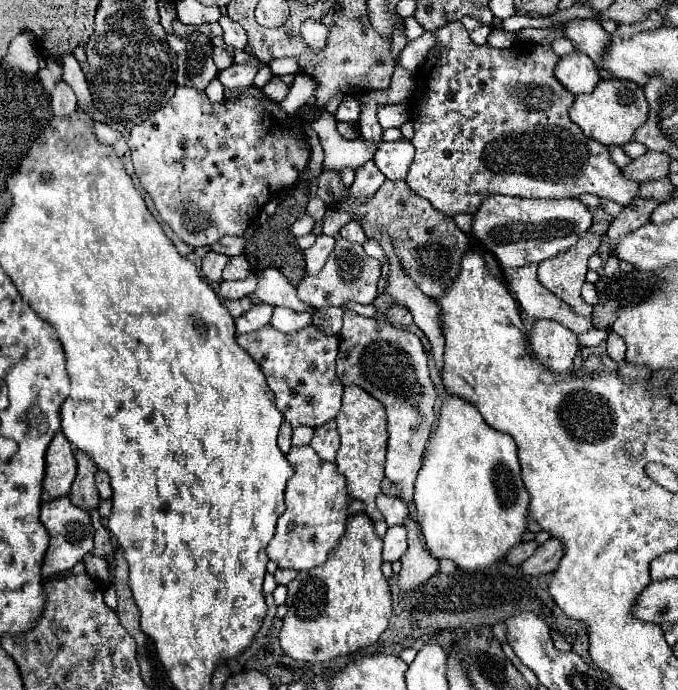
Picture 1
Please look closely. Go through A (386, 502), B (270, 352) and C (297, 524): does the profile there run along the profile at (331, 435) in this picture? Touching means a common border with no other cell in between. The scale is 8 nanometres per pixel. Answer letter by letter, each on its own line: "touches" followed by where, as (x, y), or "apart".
A: apart
B: touches (324, 423)
C: touches (319, 456)

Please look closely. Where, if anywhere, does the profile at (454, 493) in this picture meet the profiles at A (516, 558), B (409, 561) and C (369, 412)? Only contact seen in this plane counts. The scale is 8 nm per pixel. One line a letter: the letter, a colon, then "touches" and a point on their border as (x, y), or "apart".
A: touches (510, 549)
B: touches (430, 551)
C: apart

